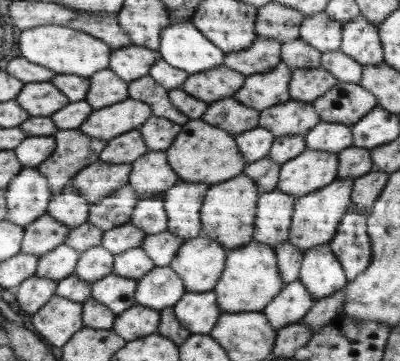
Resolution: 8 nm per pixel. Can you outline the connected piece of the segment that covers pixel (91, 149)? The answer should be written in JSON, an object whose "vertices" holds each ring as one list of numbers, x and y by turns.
{"vertices":[[78,128,58,130,54,139,54,152,36,168,47,178,52,195,59,195,78,172,99,160,108,141,88,136]]}

